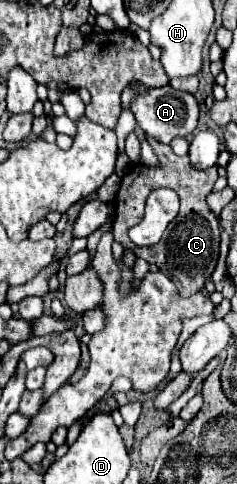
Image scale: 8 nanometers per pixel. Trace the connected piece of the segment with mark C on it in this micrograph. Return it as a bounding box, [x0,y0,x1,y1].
[114,137,220,297]

